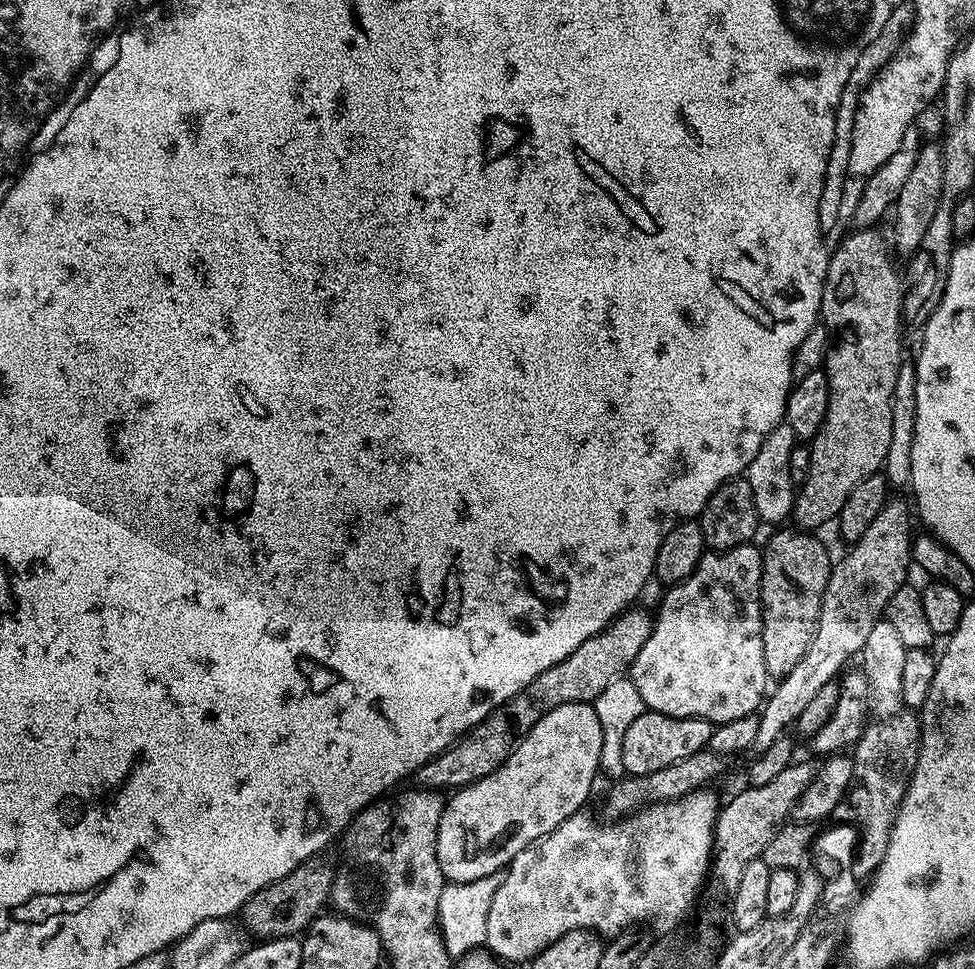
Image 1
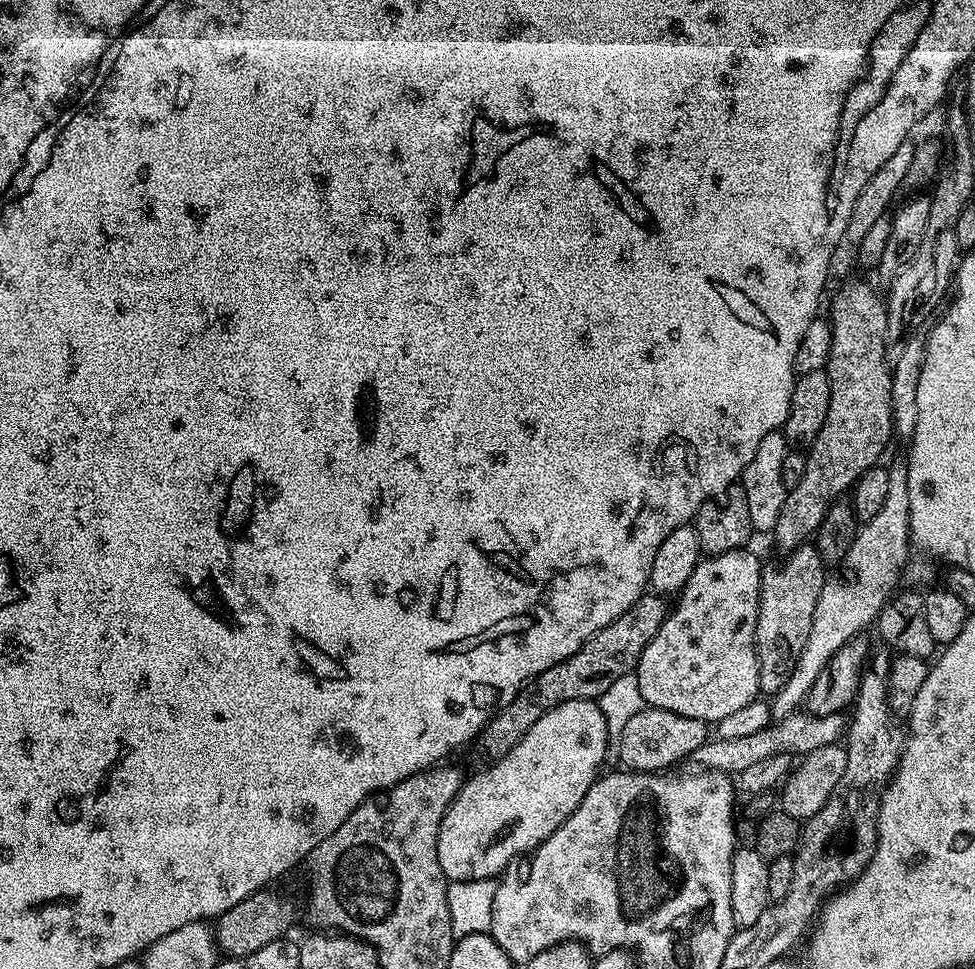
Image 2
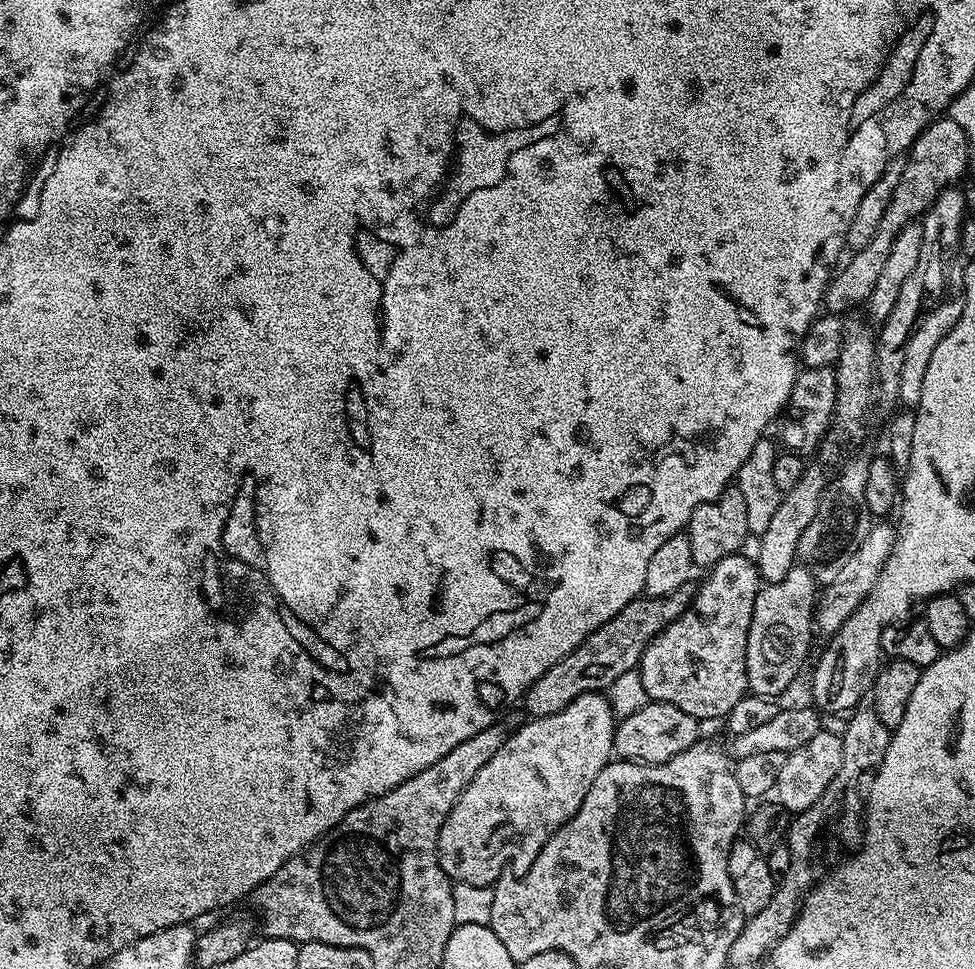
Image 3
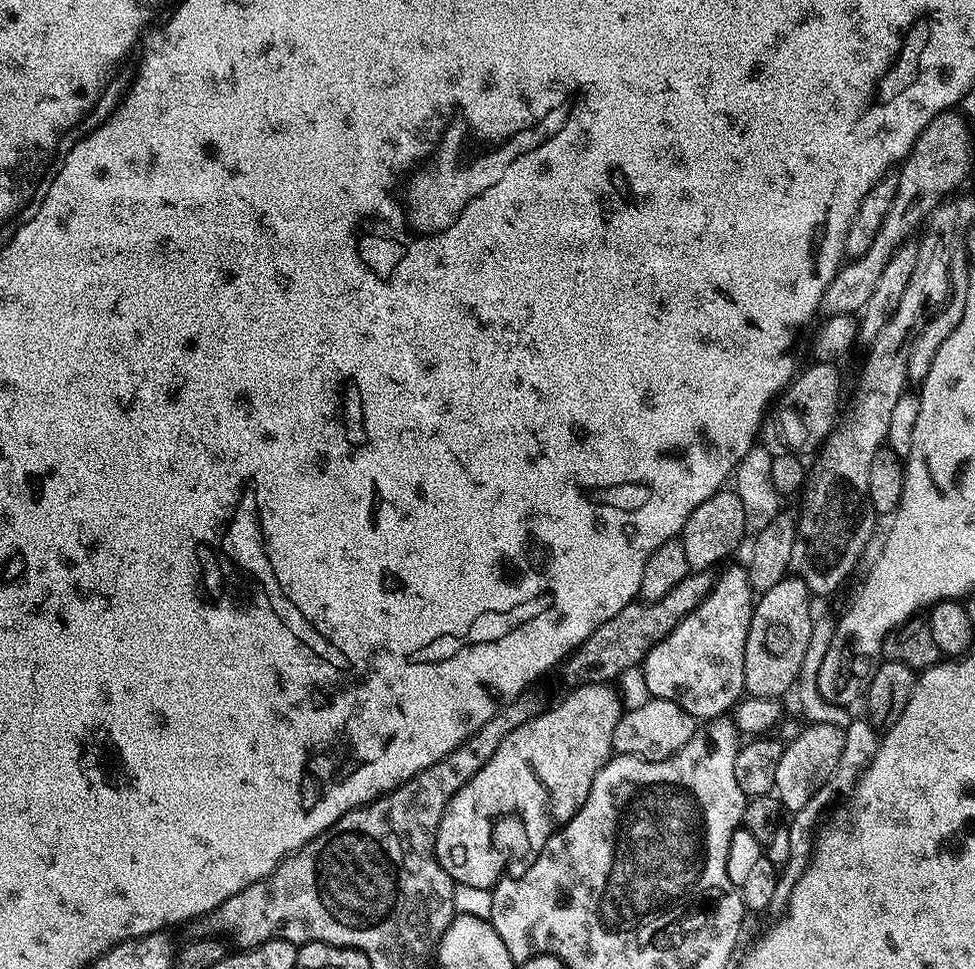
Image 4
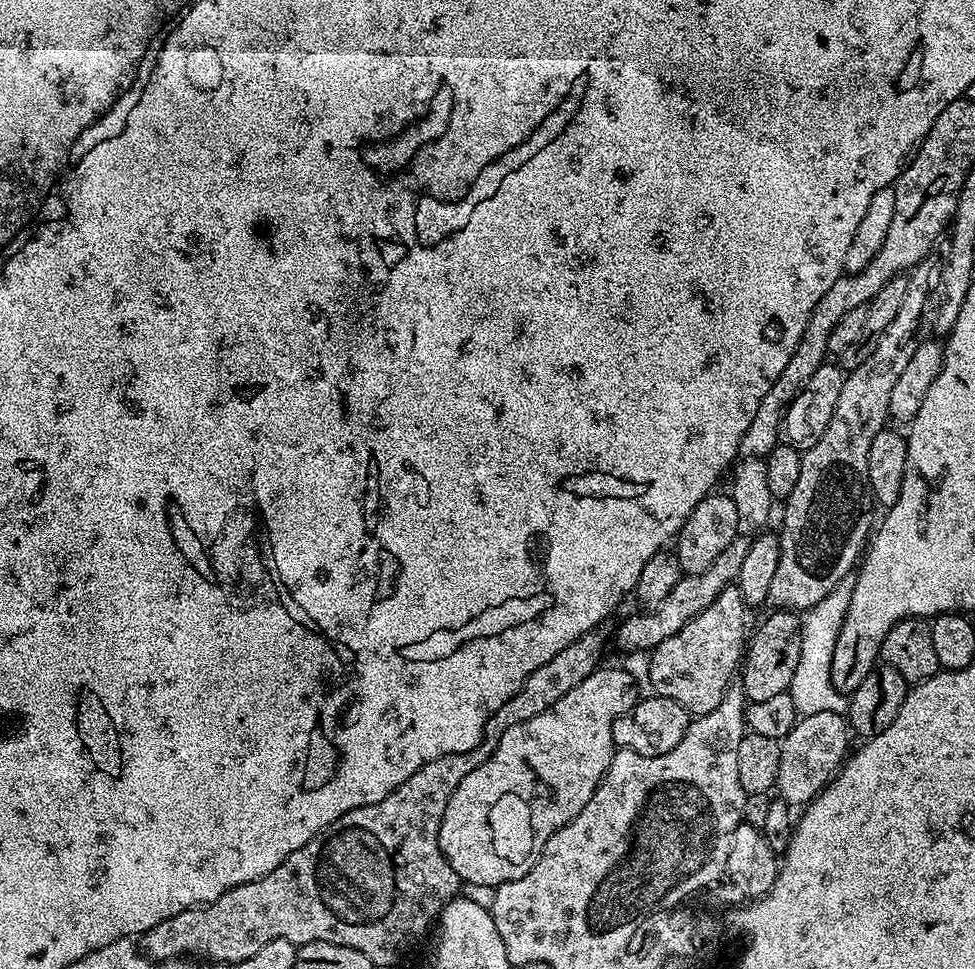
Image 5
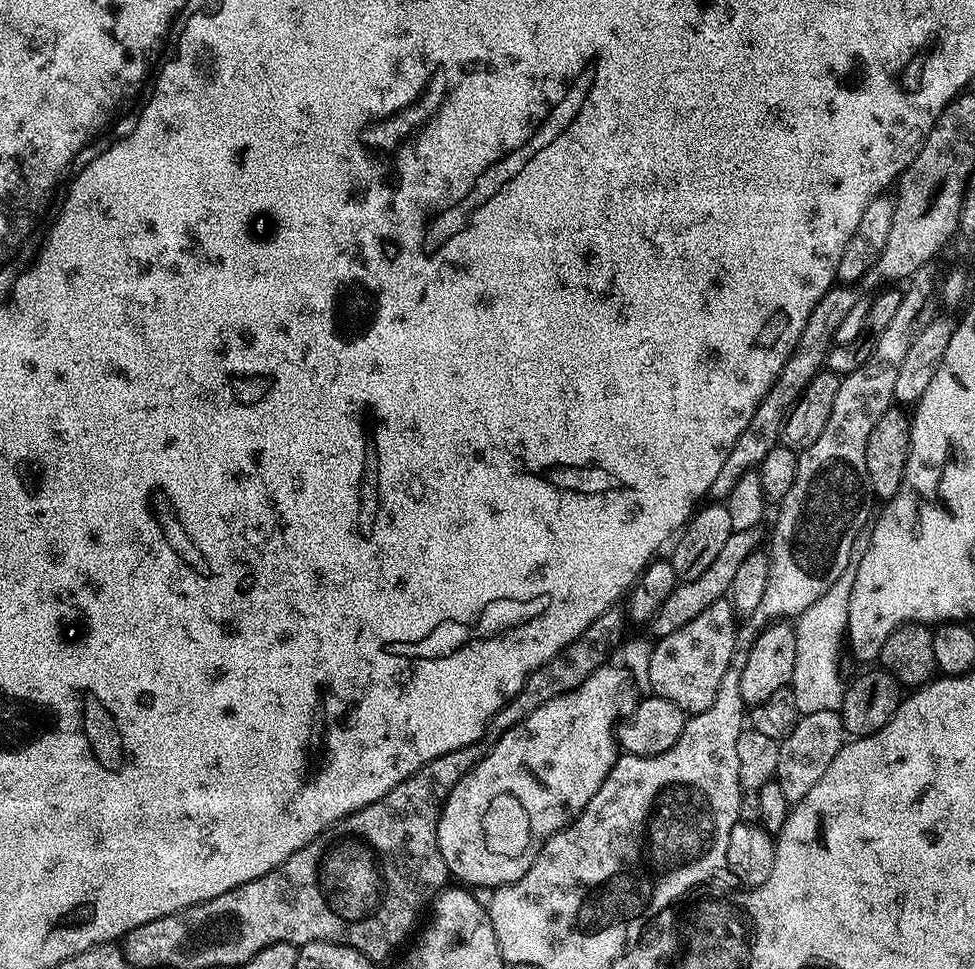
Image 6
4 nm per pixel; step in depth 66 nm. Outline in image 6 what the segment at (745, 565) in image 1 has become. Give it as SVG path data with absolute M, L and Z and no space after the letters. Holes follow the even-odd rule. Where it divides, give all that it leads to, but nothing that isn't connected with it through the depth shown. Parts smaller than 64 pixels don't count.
M722 599L714 602L714 606L706 606L706 610L702 610L702 614L698 614L698 618L694 618L694 622L686 622L686 626L674 630L674 634L659 637L653 643L652 653L650 654L651 695L661 696L670 702L674 702L674 706L678 706L685 714L710 710L710 706L714 706L718 686L722 684L722 678L732 661L732 656L736 653L738 626L732 620L734 621L732 605L727 599Z

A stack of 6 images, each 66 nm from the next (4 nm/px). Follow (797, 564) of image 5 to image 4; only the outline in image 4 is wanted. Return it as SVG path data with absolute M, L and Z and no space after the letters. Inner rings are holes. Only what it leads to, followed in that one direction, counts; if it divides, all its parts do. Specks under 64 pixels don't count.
M945 202L937 206L919 237L919 240L921 239L918 240L920 257L914 266L914 274L910 274L910 286L906 286L906 291L902 293L902 302L898 302L898 310L894 310L894 314L888 319L886 326L882 326L882 330L878 330L878 338L874 338L874 342L867 349L868 357L864 360L864 369L860 372L860 381L856 384L852 405L849 408L847 405L842 419L815 453L816 461L807 469L804 487L798 496L800 516L798 512L794 520L796 541L792 550L790 572L795 579L803 580L807 584L809 593L816 595L817 592L818 595L824 596L827 592L834 591L855 570L862 552L861 548L856 546L856 540L866 526L872 526L876 520L878 521L878 513L872 509L868 493L870 458L874 458L877 450L887 441L890 410L894 410L894 402L904 394L906 385L909 383L908 353L905 348L914 329L921 323L922 317L925 315L924 307L930 304L930 298L925 294L926 286L935 278L943 277L950 270L948 255L956 231L955 203Z

